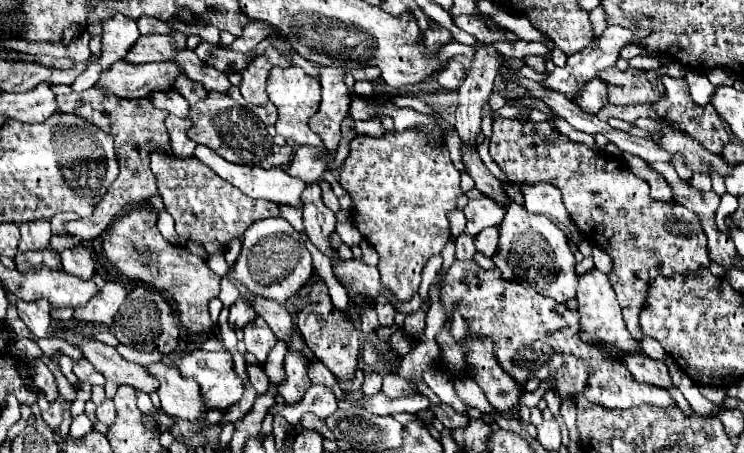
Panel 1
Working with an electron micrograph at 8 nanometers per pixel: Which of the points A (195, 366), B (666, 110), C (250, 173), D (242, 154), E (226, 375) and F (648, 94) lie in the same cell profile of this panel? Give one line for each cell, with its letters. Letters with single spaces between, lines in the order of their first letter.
A E
B
C
D
F

